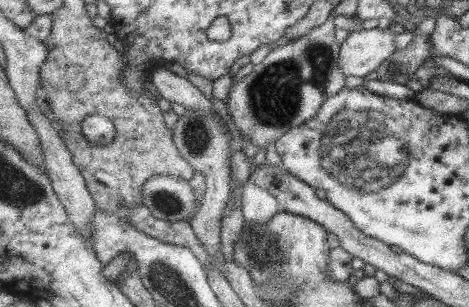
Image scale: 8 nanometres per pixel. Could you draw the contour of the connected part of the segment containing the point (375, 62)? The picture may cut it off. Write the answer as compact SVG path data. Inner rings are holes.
M388 27L350 32L339 45L337 65L341 75L364 78L374 72L396 51L395 34Z

